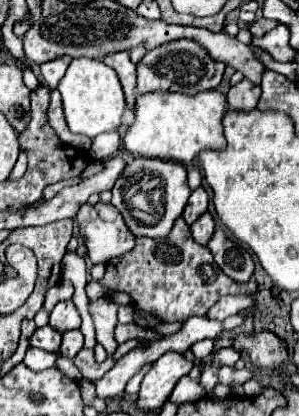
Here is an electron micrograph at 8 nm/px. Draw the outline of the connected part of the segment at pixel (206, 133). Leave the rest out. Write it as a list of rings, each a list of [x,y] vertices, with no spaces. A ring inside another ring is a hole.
[[[155,90],[155,92],[147,92],[147,94],[137,94],[135,98],[135,120],[133,124],[127,128],[125,136],[123,136],[123,146],[127,148],[127,152],[131,152],[133,156],[151,156],[151,158],[163,158],[163,160],[175,160],[181,164],[191,164],[191,160],[195,160],[199,156],[201,150],[221,150],[225,148],[225,136],[223,136],[223,124],[221,118],[225,114],[225,96],[217,90],[203,90],[197,92],[193,96],[189,94],[179,94],[179,92],[163,92],[163,90]]]

